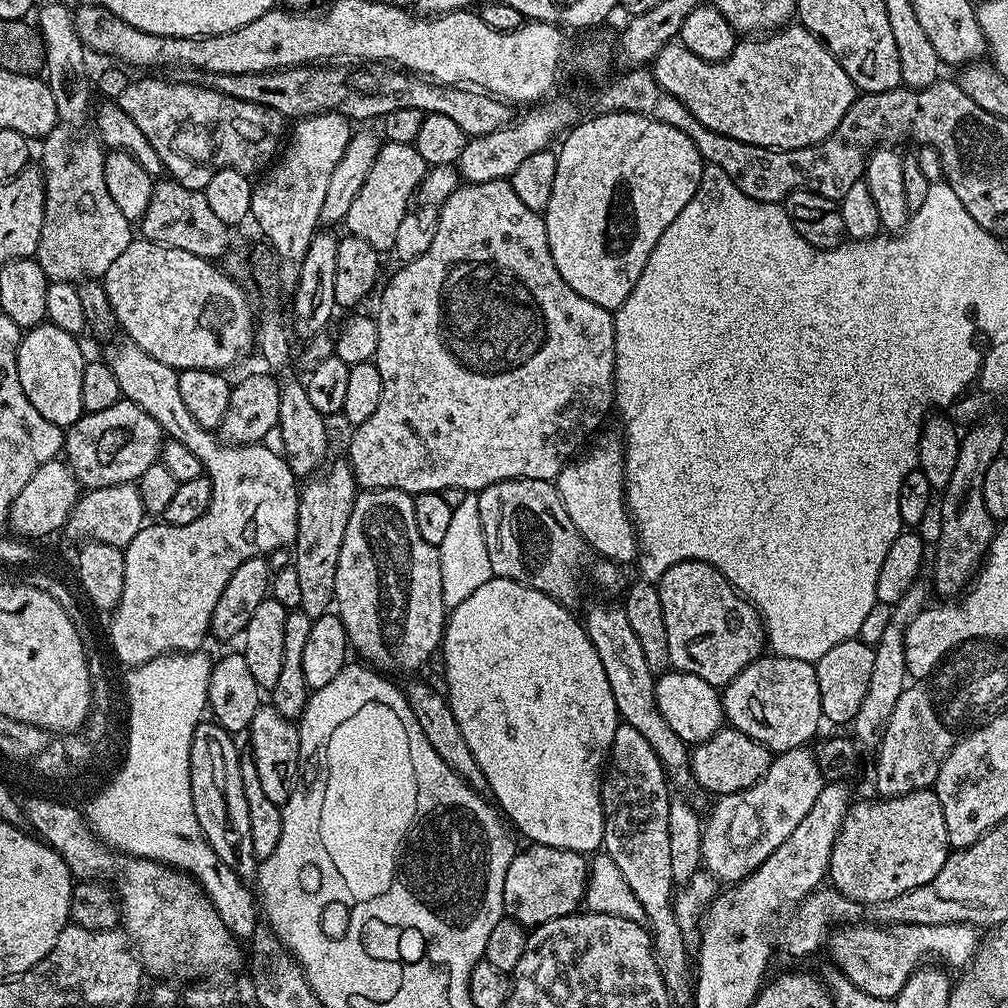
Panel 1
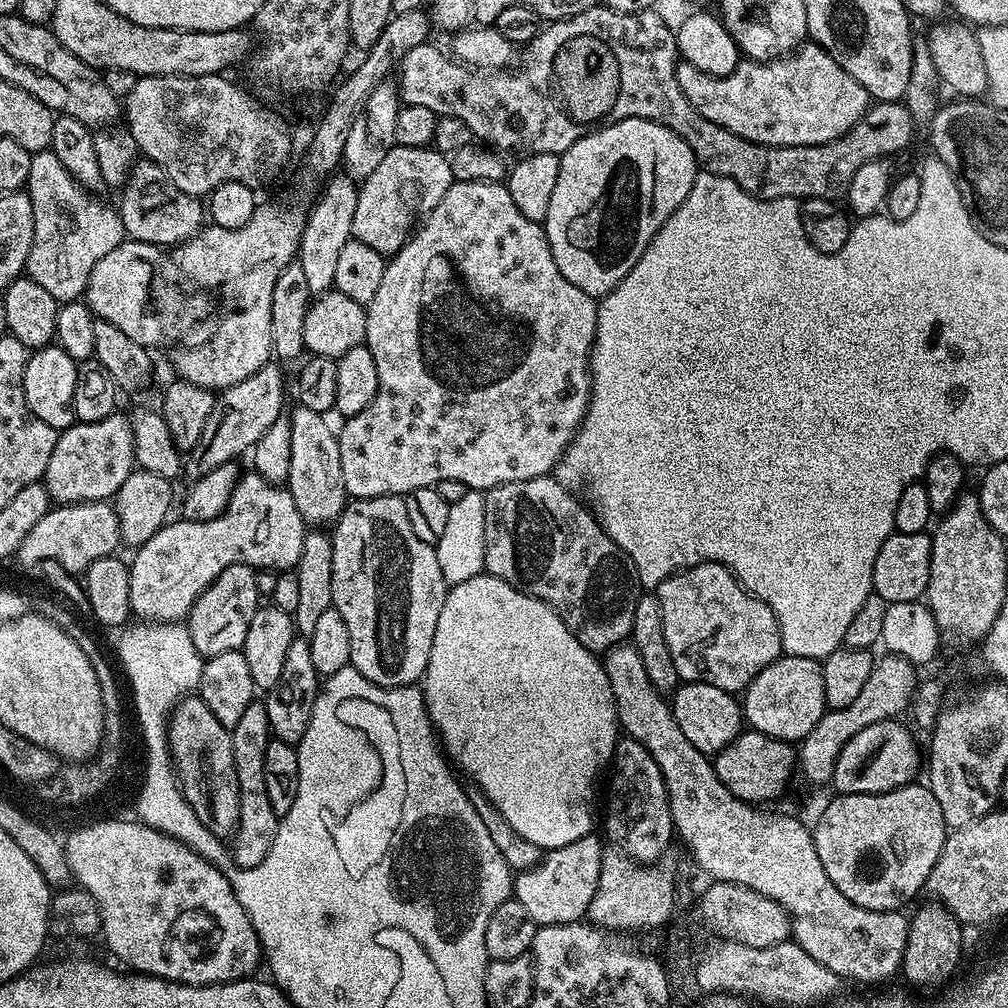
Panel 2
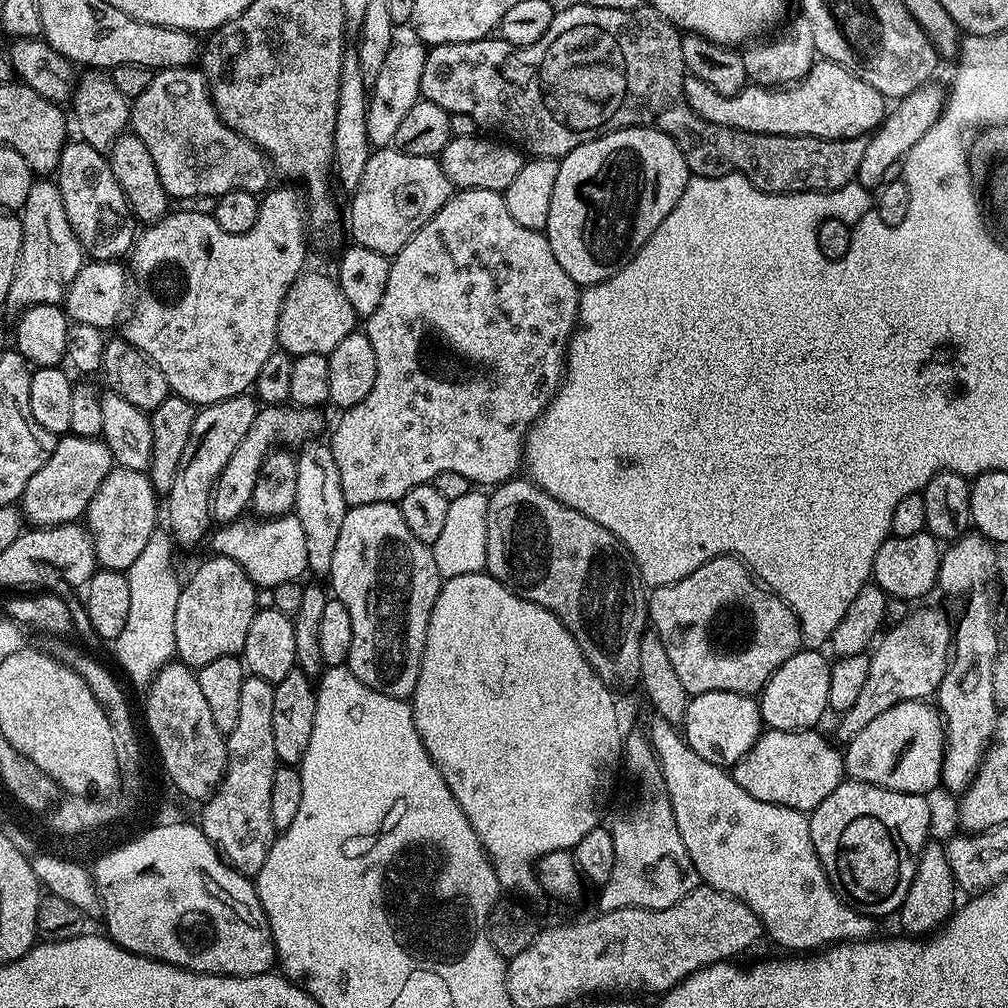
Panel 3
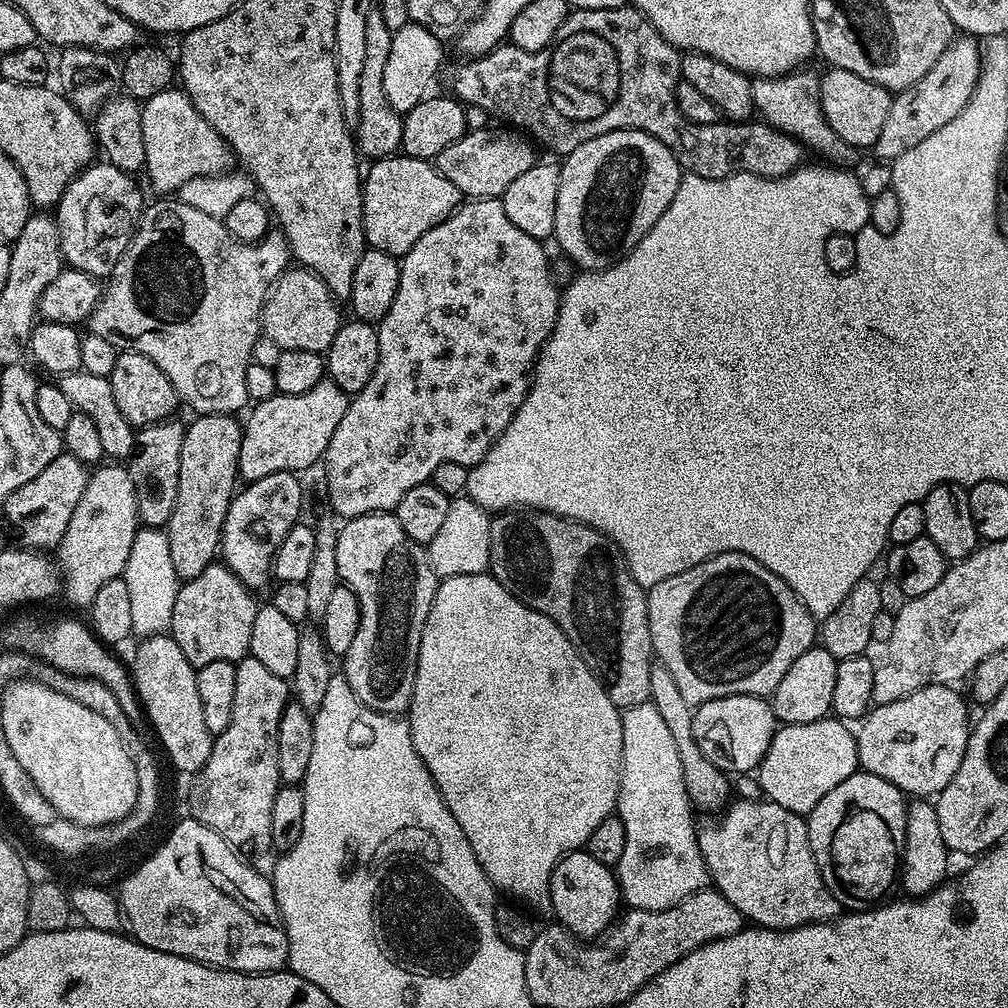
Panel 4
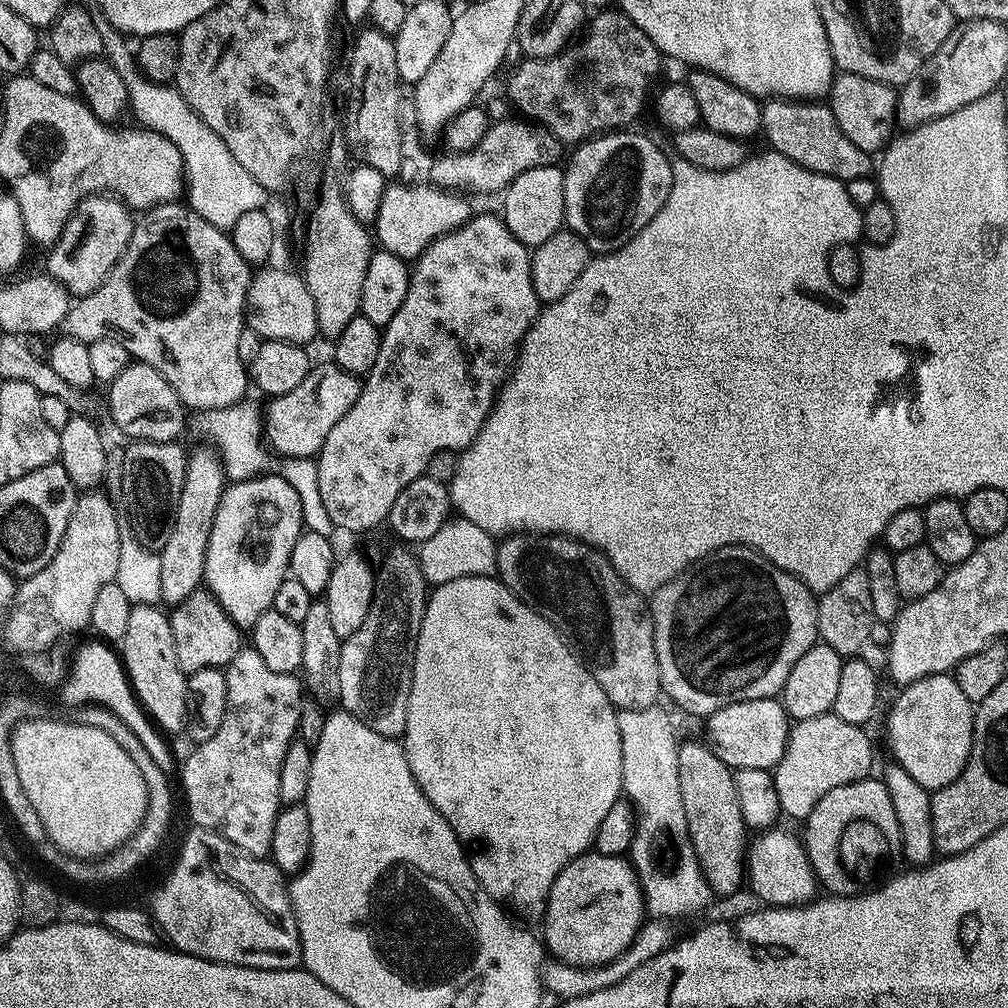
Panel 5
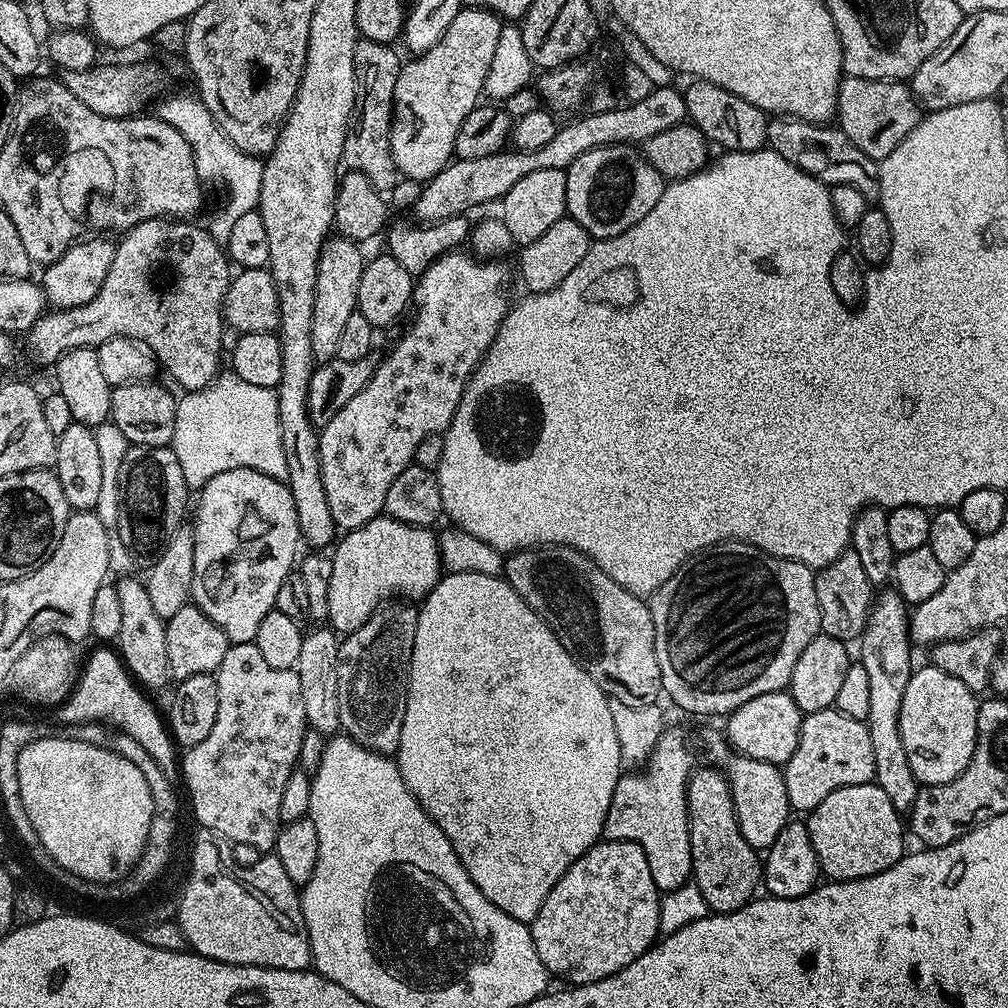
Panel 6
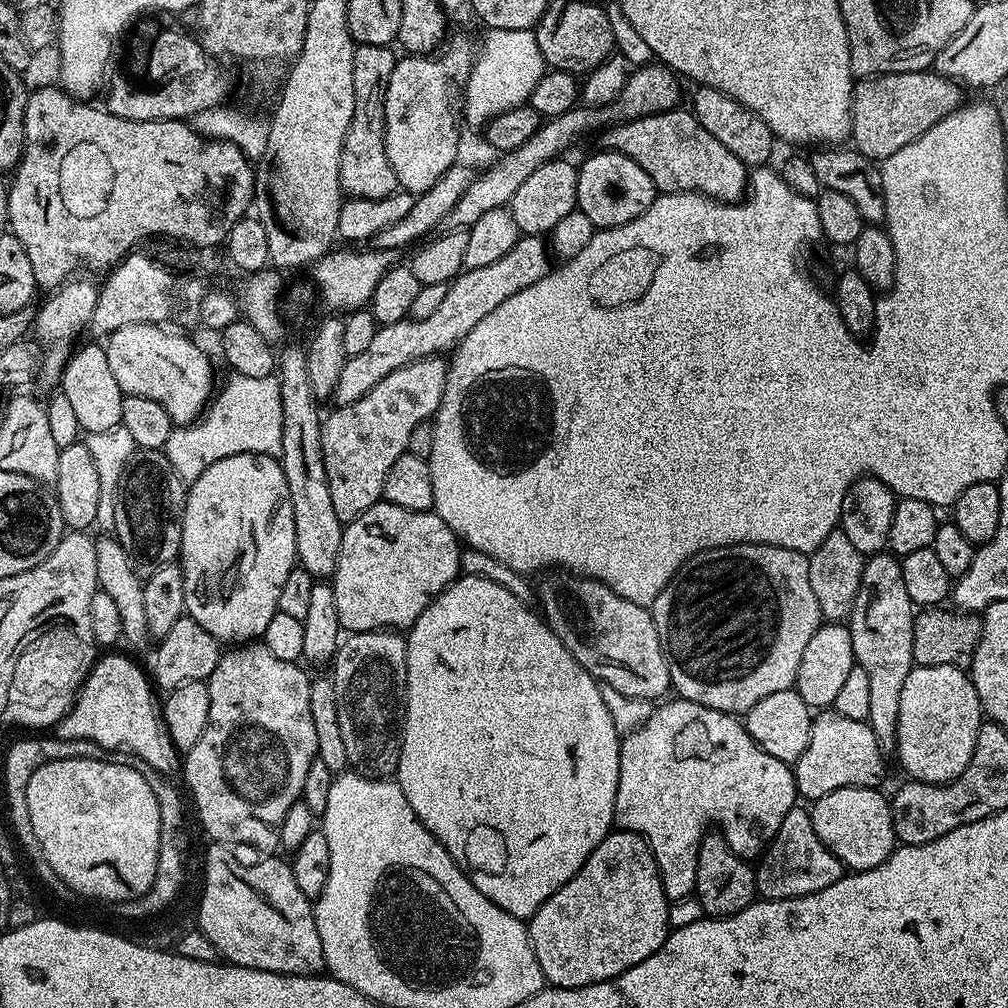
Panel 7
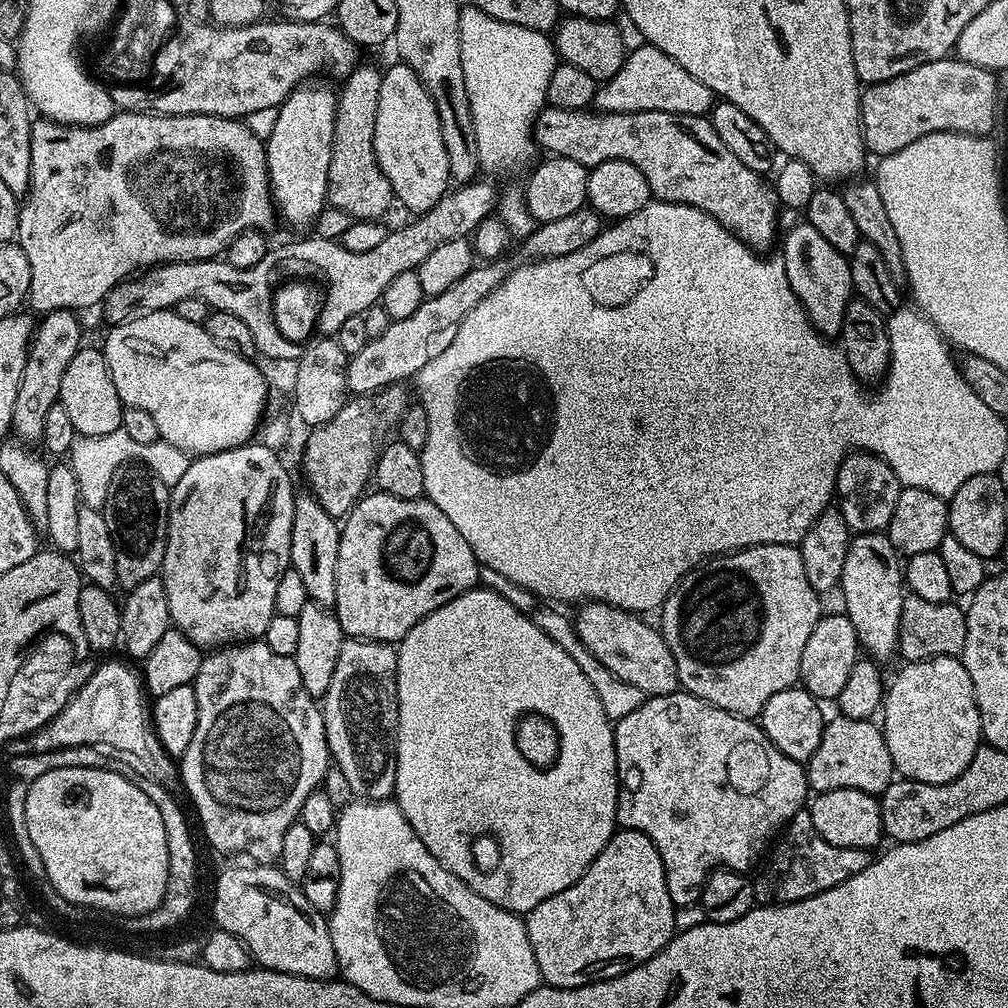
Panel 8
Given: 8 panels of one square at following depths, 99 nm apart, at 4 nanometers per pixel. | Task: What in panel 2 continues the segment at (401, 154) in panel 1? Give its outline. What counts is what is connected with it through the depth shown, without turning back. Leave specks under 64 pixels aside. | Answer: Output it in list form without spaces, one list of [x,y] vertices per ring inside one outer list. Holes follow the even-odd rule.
[[[431,146],[392,148],[390,154],[382,158],[374,174],[370,174],[359,185],[352,239],[366,242],[366,246],[378,250],[378,254],[386,258],[395,256],[396,251],[412,236],[418,221],[427,217],[434,206],[446,198],[446,190],[450,190],[453,182],[451,162],[445,153]]]

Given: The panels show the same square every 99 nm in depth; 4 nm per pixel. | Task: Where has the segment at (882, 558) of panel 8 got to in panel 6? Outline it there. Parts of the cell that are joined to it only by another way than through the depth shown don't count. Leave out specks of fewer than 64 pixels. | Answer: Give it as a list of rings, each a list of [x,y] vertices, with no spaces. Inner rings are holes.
[[[889,590],[875,597],[868,611],[868,620],[858,639],[860,656],[858,663],[866,666],[866,675],[870,681],[870,714],[866,721],[870,730],[870,743],[874,750],[875,784],[879,786],[890,802],[901,814],[911,813],[914,798],[921,790],[914,770],[910,770],[910,758],[906,758],[906,746],[902,746],[900,733],[900,715],[902,697],[914,671],[912,651],[914,645],[910,631],[910,608],[900,597],[899,592]]]

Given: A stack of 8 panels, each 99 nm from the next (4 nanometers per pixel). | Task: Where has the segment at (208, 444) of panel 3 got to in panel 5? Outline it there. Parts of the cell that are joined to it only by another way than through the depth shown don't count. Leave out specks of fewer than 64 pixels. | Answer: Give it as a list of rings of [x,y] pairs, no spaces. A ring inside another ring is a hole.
[[[208,447],[210,448],[196,448],[187,453],[186,478],[180,487],[180,495],[176,497],[170,538],[166,538],[166,546],[158,552],[162,566],[160,599],[168,606],[180,604],[191,592],[201,587],[204,579],[204,555],[210,526],[214,522],[220,496],[226,487],[221,453],[215,447]]]

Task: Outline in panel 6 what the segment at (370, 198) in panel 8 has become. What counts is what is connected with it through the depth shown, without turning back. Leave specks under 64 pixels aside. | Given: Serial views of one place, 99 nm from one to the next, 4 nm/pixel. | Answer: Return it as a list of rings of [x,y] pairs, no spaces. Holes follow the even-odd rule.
[[[366,39],[356,41],[356,49],[354,50],[354,74],[356,75],[356,111],[352,114],[352,123],[348,125],[348,133],[346,134],[346,142],[344,143],[343,163],[348,163],[347,167],[358,174],[366,174],[366,178],[370,178],[370,182],[382,194],[391,193],[392,189],[398,183],[398,173],[396,163],[394,162],[394,154],[392,153],[392,103],[394,102],[394,86],[398,83],[398,74],[402,67],[402,60],[396,57],[397,49],[390,44],[379,44],[378,42],[370,42]]]

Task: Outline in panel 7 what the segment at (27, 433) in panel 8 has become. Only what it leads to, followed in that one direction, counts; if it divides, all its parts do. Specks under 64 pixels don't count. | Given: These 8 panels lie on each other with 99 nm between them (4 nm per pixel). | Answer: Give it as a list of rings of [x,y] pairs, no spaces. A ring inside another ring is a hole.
[[[69,278],[51,289],[45,295],[48,297],[41,302],[40,309],[37,307],[34,312],[34,339],[42,353],[38,360],[38,380],[52,389],[59,385],[60,376],[77,343],[76,335],[89,327],[94,306],[100,297],[97,281],[76,279],[80,278]]]

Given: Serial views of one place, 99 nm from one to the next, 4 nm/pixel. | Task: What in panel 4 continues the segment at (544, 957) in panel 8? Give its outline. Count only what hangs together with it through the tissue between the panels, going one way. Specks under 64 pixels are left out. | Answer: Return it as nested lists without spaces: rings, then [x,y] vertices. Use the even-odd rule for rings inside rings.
[[[586,850],[562,857],[552,872],[552,910],[555,919],[573,936],[586,942],[603,936],[622,912],[620,884],[615,871]]]

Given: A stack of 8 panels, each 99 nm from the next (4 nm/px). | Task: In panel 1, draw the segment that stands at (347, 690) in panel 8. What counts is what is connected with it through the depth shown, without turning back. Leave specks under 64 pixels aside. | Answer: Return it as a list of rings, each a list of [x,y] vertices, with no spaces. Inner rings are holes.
[[[370,488],[361,491],[350,511],[350,520],[346,525],[345,537],[342,540],[341,550],[338,554],[337,578],[334,580],[336,591],[334,608],[340,620],[346,626],[348,643],[354,649],[361,661],[367,662],[373,669],[388,672],[408,672],[411,668],[420,668],[432,655],[437,655],[444,638],[444,626],[446,623],[446,609],[442,598],[442,570],[440,569],[440,553],[437,545],[425,542],[422,534],[418,534],[418,525],[414,522],[413,493],[402,490],[390,490],[389,488]]]

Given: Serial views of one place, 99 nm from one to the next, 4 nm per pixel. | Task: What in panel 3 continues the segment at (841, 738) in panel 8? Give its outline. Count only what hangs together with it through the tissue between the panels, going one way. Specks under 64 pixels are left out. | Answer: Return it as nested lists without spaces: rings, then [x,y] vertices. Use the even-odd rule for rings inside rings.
[[[768,728],[761,731],[752,749],[737,764],[731,765],[734,782],[738,782],[750,798],[758,798],[758,802],[781,804],[810,814],[846,776],[843,751],[829,740],[820,730],[787,732]]]

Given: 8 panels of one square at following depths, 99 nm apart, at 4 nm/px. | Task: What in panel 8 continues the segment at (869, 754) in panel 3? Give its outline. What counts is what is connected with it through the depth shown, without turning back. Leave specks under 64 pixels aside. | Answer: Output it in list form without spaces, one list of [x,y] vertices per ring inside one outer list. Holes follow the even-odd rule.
[[[935,656],[929,660],[913,660],[903,665],[905,668],[891,678],[887,685],[882,705],[882,731],[884,741],[890,750],[893,769],[905,780],[945,784],[974,758],[976,749],[982,743],[980,734],[980,715],[974,698],[974,686],[970,674],[966,674],[963,659],[954,656]]]

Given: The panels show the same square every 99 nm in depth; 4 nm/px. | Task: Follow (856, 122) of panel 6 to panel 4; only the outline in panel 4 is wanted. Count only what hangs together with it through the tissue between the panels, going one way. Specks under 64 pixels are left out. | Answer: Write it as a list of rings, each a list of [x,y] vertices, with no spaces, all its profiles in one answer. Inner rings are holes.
[[[829,67],[828,73],[821,75],[821,109],[825,120],[850,146],[857,150],[871,149],[876,139],[882,134],[882,125],[886,122],[886,114],[890,114],[893,93],[887,88],[878,86],[850,70]]]

